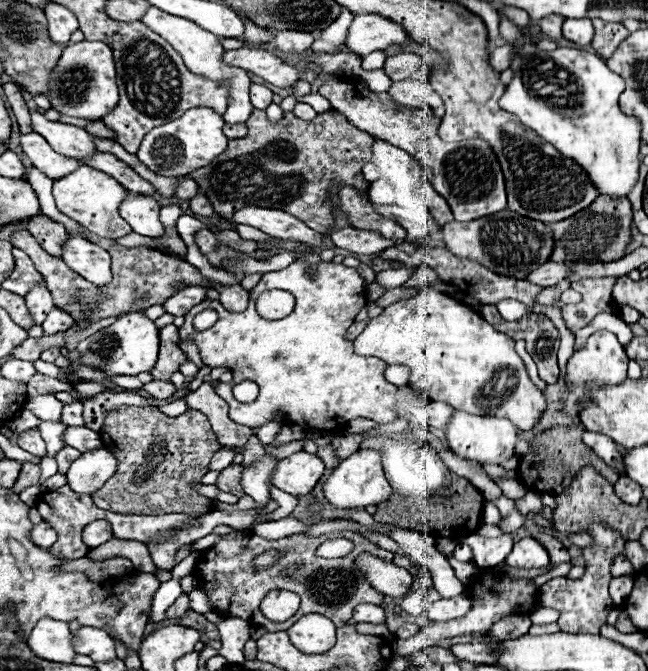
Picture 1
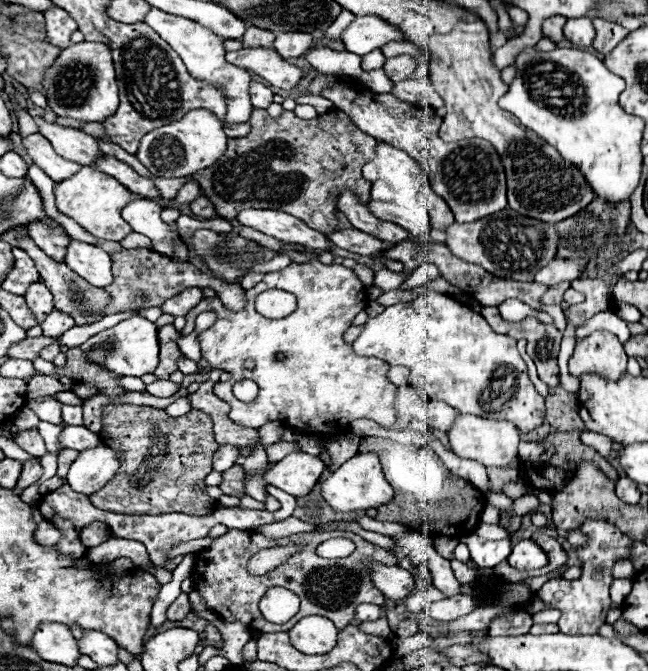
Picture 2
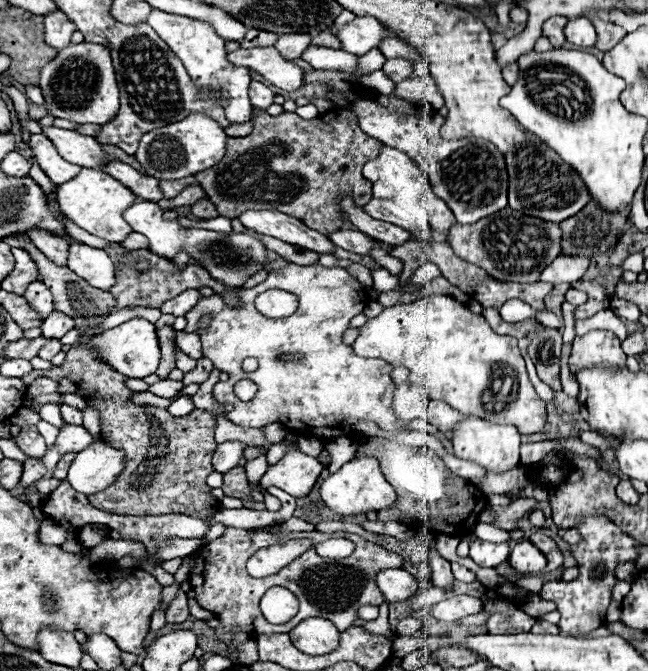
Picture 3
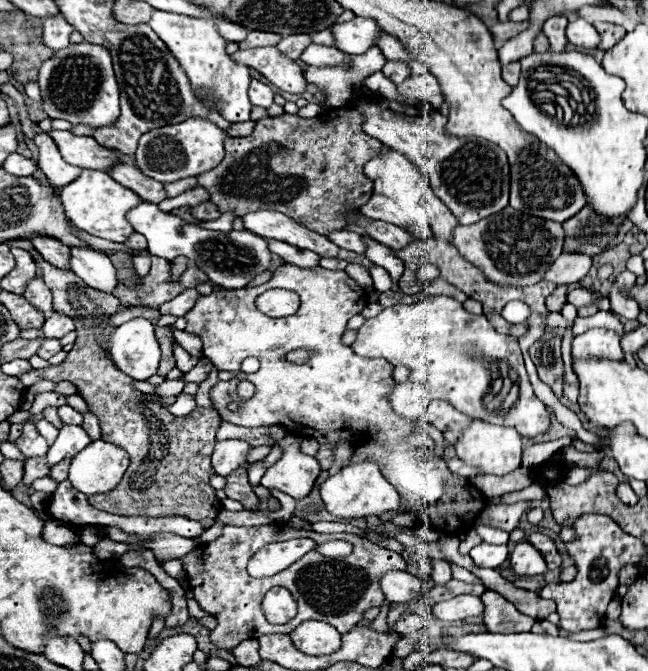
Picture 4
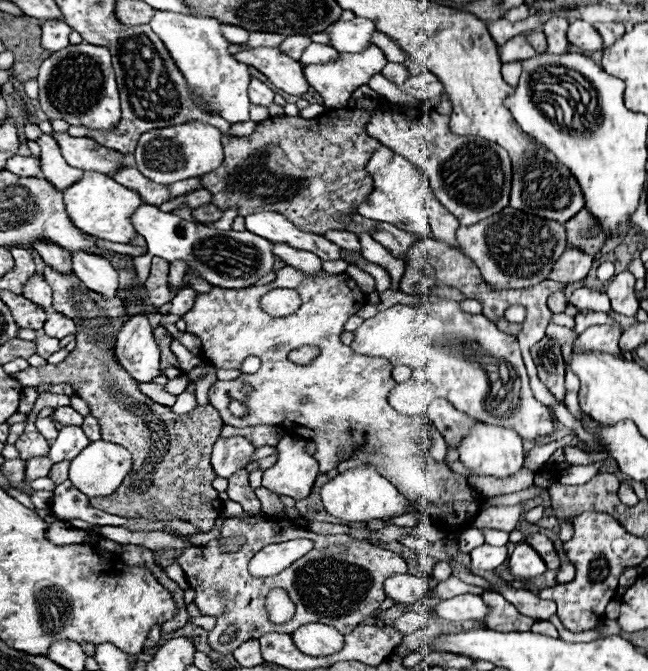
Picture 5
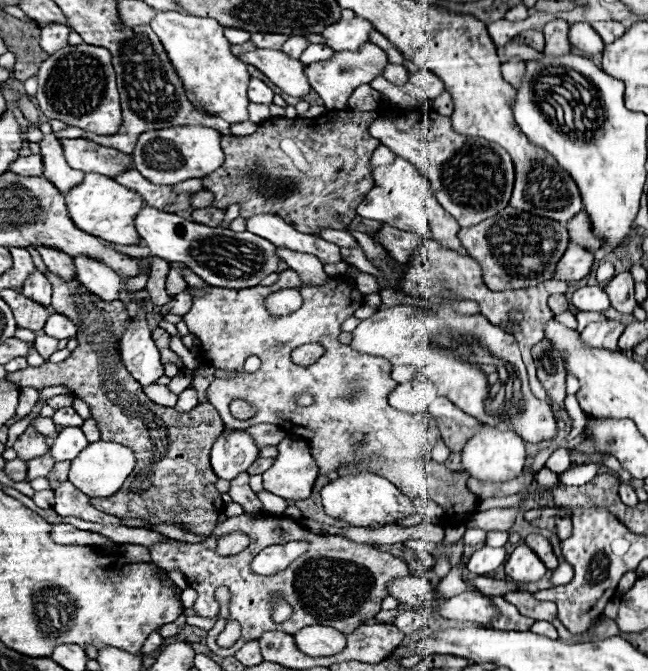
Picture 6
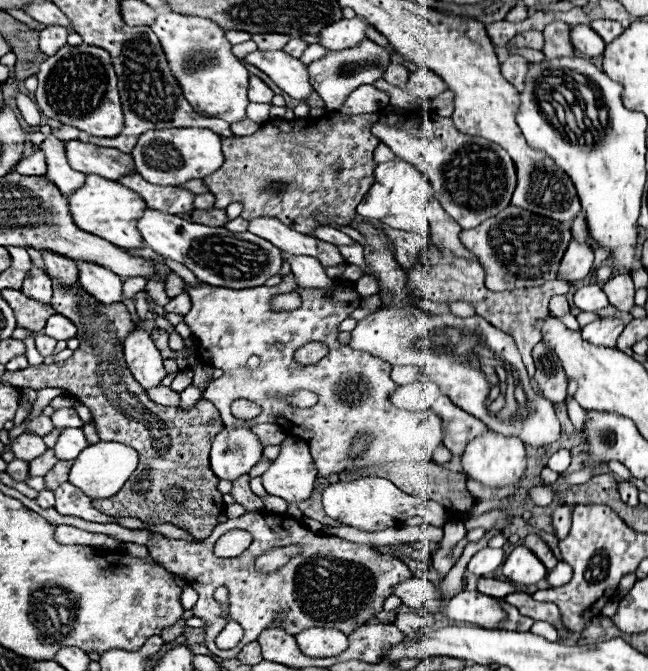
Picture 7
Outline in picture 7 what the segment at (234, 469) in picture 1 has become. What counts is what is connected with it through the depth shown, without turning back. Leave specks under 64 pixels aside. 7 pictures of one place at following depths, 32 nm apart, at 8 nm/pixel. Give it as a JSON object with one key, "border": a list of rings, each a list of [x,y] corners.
{"border":[[[244,474],[244,476],[240,476],[240,478],[236,478],[234,482],[232,482],[232,492],[230,492],[230,496],[238,502],[238,504],[242,504],[244,508],[246,508],[246,512],[258,512],[260,508],[262,508],[262,500],[250,490],[250,476],[248,474]]]}

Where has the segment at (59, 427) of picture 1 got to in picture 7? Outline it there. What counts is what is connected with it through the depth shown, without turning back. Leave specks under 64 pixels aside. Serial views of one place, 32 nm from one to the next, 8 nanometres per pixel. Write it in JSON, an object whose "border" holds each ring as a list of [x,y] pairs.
{"border":[[[40,414],[40,416],[36,416],[36,418],[30,418],[30,420],[28,420],[26,430],[32,430],[32,432],[34,432],[34,434],[38,434],[38,436],[46,436],[46,434],[50,434],[50,432],[54,430],[54,426],[52,426],[52,422],[50,422],[50,418],[48,418],[48,416]]]}

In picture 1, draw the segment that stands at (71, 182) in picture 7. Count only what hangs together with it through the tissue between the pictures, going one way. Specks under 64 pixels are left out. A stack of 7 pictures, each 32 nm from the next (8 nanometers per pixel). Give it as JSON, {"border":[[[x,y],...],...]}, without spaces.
{"border":[[[36,132],[20,134],[20,146],[22,146],[24,154],[32,160],[32,166],[38,168],[42,174],[46,174],[52,180],[56,180],[58,176],[64,176],[66,172],[72,172],[74,168],[80,166],[78,160],[72,160],[72,158],[66,158],[66,156],[54,152],[50,148],[50,144]]]}

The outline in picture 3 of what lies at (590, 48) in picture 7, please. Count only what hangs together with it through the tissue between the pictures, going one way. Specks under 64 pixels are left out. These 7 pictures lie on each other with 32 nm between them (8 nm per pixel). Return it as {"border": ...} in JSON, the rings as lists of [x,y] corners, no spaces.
{"border":[[[572,18],[568,20],[566,28],[564,28],[566,40],[576,44],[576,46],[594,46],[596,40],[596,30],[592,26],[592,22],[588,18]]]}

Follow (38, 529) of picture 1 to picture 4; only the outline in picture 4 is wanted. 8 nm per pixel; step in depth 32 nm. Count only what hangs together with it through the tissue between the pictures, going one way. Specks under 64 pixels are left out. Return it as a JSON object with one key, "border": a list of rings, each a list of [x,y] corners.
{"border":[[[46,520],[44,528],[42,528],[42,538],[48,544],[64,546],[68,542],[80,542],[80,532],[72,530],[72,528],[66,528],[64,524],[58,524],[56,520]]]}

